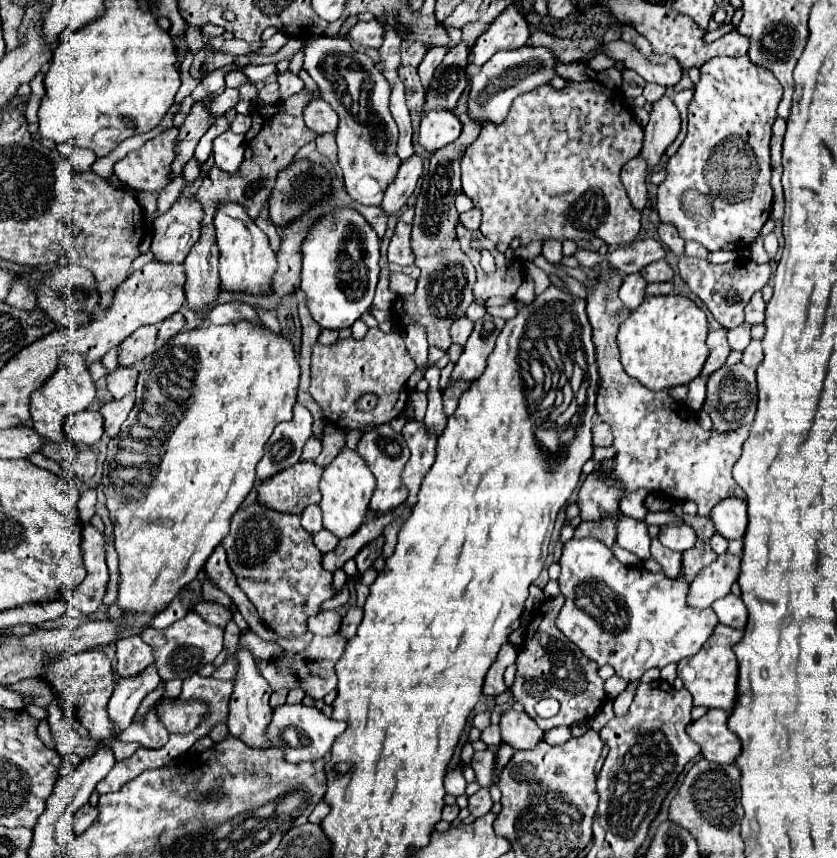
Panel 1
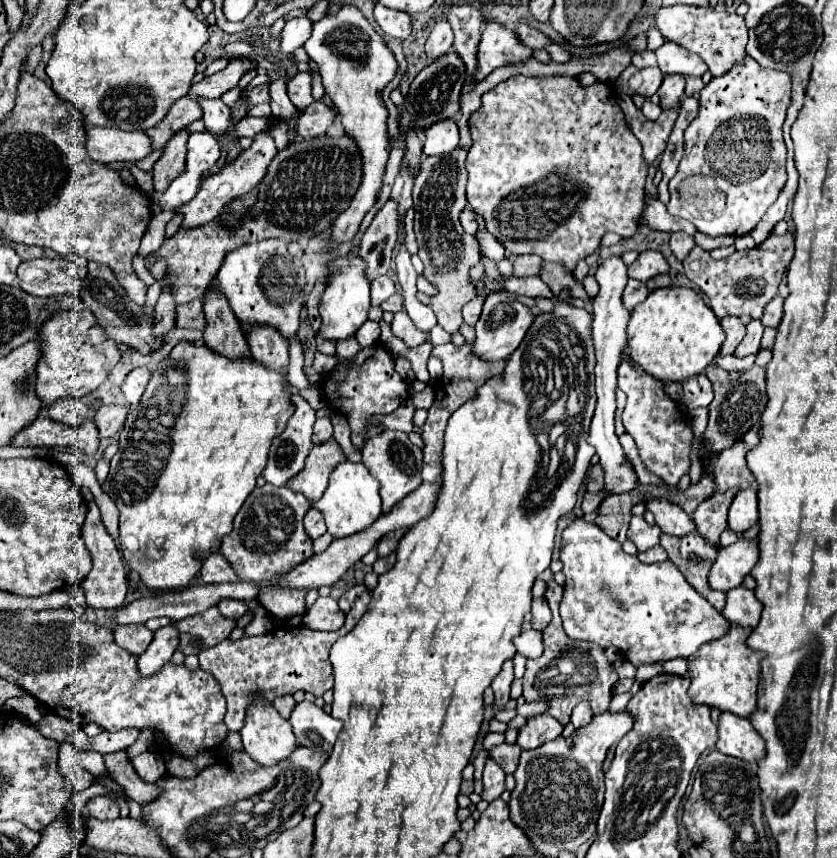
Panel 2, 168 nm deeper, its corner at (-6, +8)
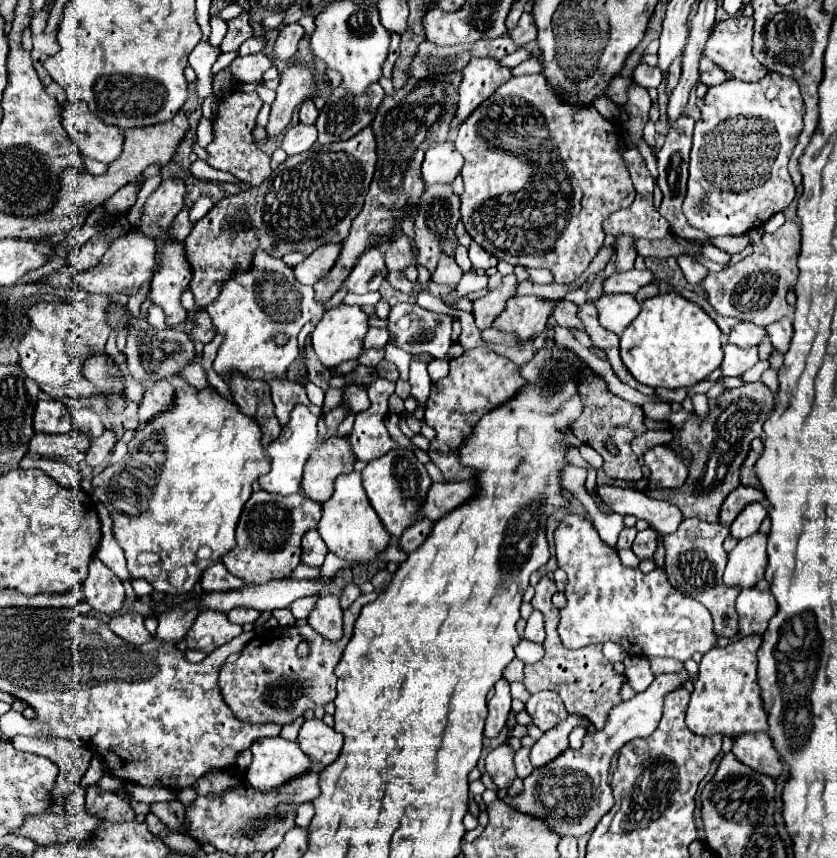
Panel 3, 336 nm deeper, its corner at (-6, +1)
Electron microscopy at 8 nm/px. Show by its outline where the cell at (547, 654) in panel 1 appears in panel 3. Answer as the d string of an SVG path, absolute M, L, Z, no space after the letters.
M543 576L539 580L539 584L535 586L535 608L539 608L545 616L545 632L547 632L547 638L543 642L545 660L539 660L537 664L525 666L523 684L529 690L529 694L537 694L537 692L543 692L543 690L557 692L561 696L561 700L565 702L567 714L581 714L597 730L601 730L605 726L609 710L621 702L619 688L621 688L625 676L621 676L613 670L613 664L601 654L601 646L589 646L587 648L587 660L569 660L571 658L569 650L563 648L563 644L559 640L559 634L557 634L559 608L555 608L553 602L551 602L551 596L555 592L557 592L557 586L547 576Z

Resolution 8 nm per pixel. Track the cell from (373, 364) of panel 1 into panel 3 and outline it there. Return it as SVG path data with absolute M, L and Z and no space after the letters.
M367 384L371 406L355 416L355 426L349 436L349 444L357 460L369 462L387 454L393 448L399 448L385 428L385 418L389 414L387 400L393 392L395 384Z

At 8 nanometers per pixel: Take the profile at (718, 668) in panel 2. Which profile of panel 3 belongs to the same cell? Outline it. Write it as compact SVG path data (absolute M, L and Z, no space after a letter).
M751 634L725 648L713 648L699 662L699 674L695 678L695 690L687 706L687 726L695 734L727 734L741 732L767 732L767 714L763 710L759 686L757 686L757 650L761 636Z

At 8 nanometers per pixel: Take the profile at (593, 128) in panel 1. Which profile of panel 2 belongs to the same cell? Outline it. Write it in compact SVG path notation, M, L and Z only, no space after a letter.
M551 75L551 77L511 77L491 91L483 95L483 105L479 111L471 113L469 131L473 137L473 147L467 153L465 169L469 175L467 181L467 201L473 207L475 213L479 213L485 219L487 231L507 249L507 253L515 255L527 255L535 253L543 261L553 261L565 267L567 273L573 273L577 263L589 255L593 255L601 247L601 239L607 231L615 231L621 237L631 237L637 231L637 217L641 217L645 207L645 177L647 177L647 163L643 159L643 149L639 145L639 139L631 133L627 123L623 121L623 111L619 109L617 101L613 99L613 89L605 83L595 83L591 87L581 87L575 77L567 75Z

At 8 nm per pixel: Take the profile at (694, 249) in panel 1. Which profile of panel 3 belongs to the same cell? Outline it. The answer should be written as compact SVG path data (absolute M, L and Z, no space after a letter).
M623 142L621 144L621 150L623 150L623 156L627 160L627 168L629 168L629 174L631 174L631 180L633 180L633 186L635 186L635 202L625 208L625 210L619 210L619 212L613 212L605 222L603 222L603 230L605 234L613 234L613 236L631 236L635 240L639 238L647 238L647 240L661 240L665 236L671 234L671 228L667 224L667 220L657 212L655 204L653 204L653 176L649 174L647 166L645 166L645 160L643 156L639 154L637 148L633 148L631 144Z

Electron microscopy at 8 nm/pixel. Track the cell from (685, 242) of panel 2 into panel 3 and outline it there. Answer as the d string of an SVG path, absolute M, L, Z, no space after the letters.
M687 254L677 256L677 262L679 262L679 266L681 266L683 274L685 274L685 280L687 280L689 284L697 284L697 282L701 282L701 280L707 276L707 272L709 272L697 258L687 256Z

